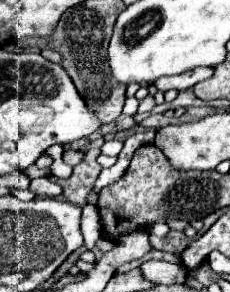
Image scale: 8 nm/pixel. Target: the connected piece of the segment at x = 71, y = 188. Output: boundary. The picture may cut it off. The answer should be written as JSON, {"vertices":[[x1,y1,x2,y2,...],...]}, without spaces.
{"vertices":[[88,149,84,153,84,159,74,167,74,173,70,179,52,177,58,185,62,185,66,201,76,203,76,205,86,205,86,197,88,197,94,181,98,179,100,169,102,169,96,161,98,155,100,155,100,149]]}

